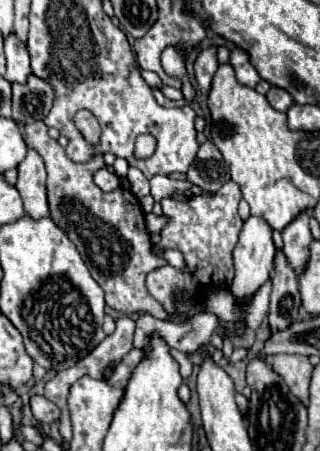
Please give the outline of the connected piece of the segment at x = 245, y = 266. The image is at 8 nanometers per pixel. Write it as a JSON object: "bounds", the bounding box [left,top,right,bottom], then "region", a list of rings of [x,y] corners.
{"bounds":[231,215,275,303],"region":[[[251,215],[241,229],[239,235],[239,243],[233,251],[233,259],[235,259],[235,279],[231,283],[231,293],[235,295],[235,299],[239,303],[247,301],[271,275],[273,271],[273,257],[275,257],[275,245],[273,245],[273,231],[271,227],[267,227],[267,223],[263,223],[263,219],[259,219],[257,215]]]}

